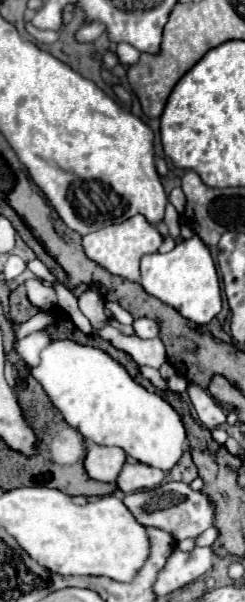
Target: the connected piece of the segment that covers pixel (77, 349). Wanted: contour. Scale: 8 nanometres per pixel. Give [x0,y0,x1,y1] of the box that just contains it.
[31,340,187,472]

